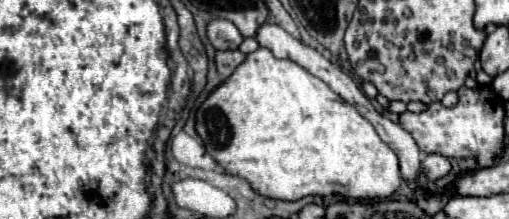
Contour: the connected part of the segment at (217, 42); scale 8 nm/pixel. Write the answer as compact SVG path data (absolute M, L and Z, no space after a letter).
M212 20L208 24L208 40L216 50L238 50L244 38L230 20Z

